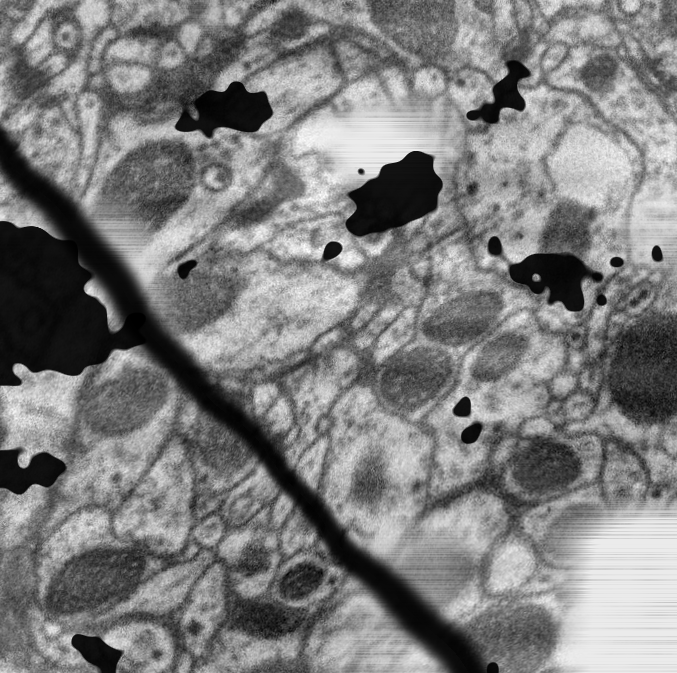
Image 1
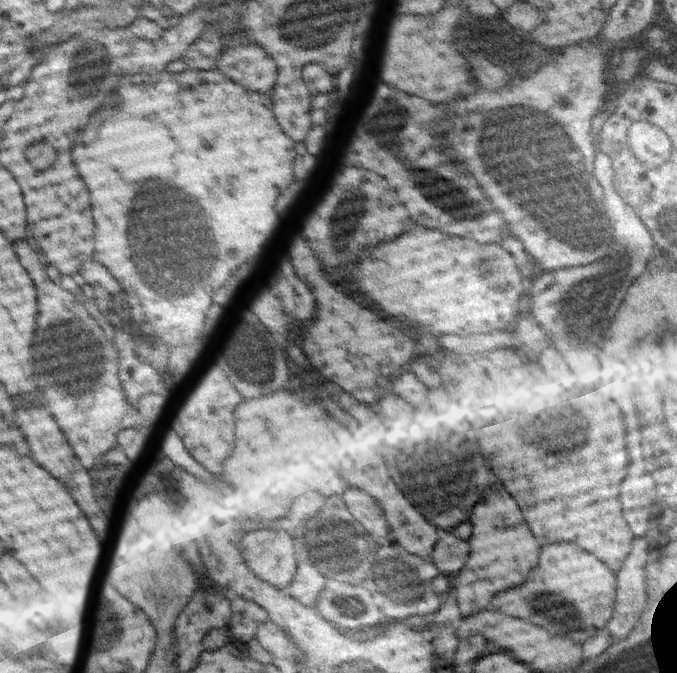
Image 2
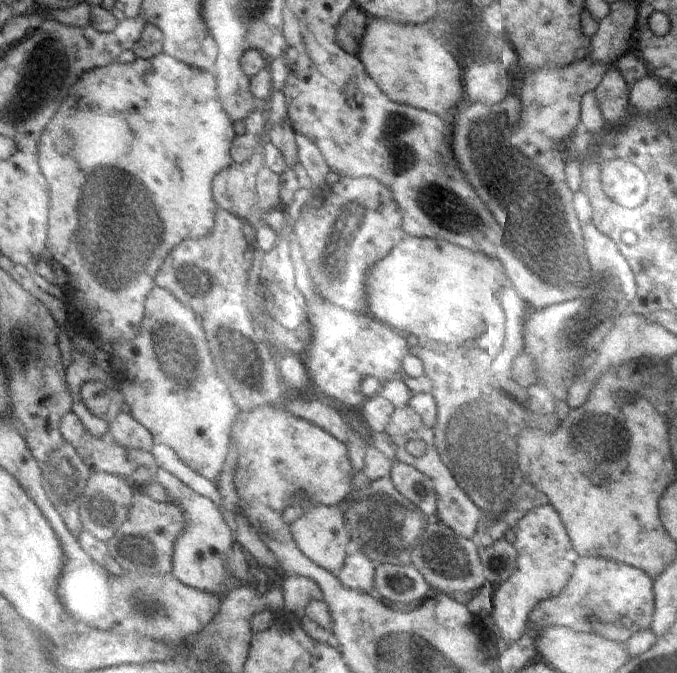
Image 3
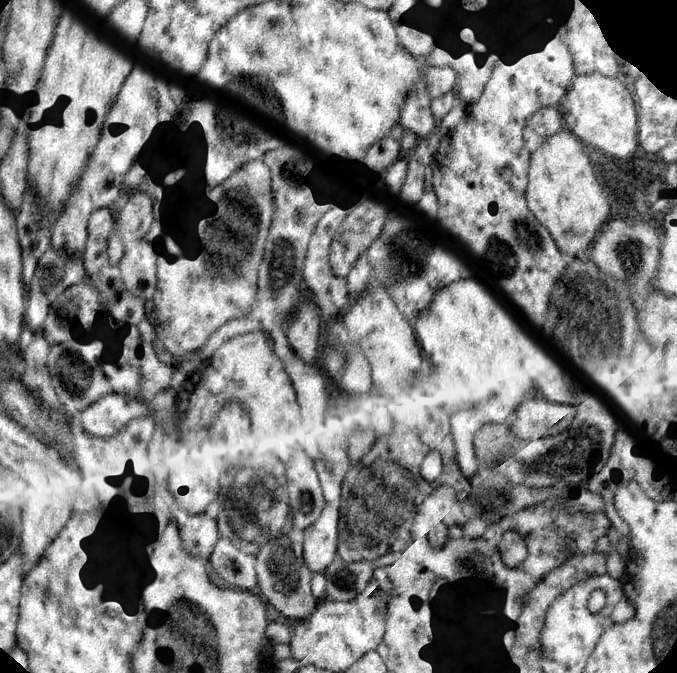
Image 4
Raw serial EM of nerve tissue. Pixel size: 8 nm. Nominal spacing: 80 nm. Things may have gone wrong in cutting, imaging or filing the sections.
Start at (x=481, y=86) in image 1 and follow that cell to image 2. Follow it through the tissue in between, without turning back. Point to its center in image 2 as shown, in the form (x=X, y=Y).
(x=243, y=63)

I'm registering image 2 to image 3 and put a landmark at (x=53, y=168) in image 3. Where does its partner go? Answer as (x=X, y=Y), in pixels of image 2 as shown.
(x=98, y=179)

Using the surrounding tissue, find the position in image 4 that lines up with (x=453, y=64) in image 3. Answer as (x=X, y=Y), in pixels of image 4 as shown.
(x=600, y=210)

